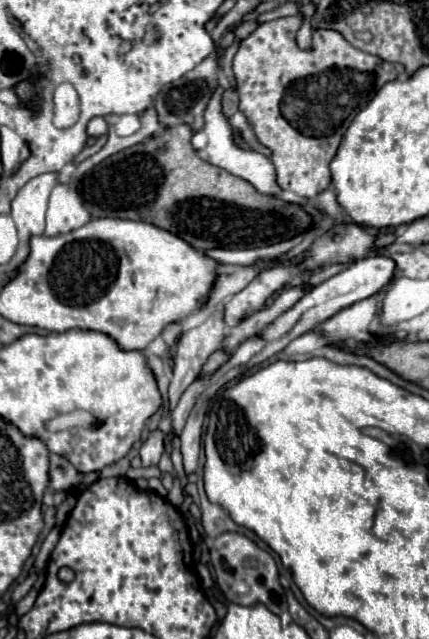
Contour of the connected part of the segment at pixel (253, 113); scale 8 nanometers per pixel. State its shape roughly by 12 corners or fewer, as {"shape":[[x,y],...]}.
{"shape":[[297,17],[233,59],[279,187],[313,199],[349,123],[399,63]]}

